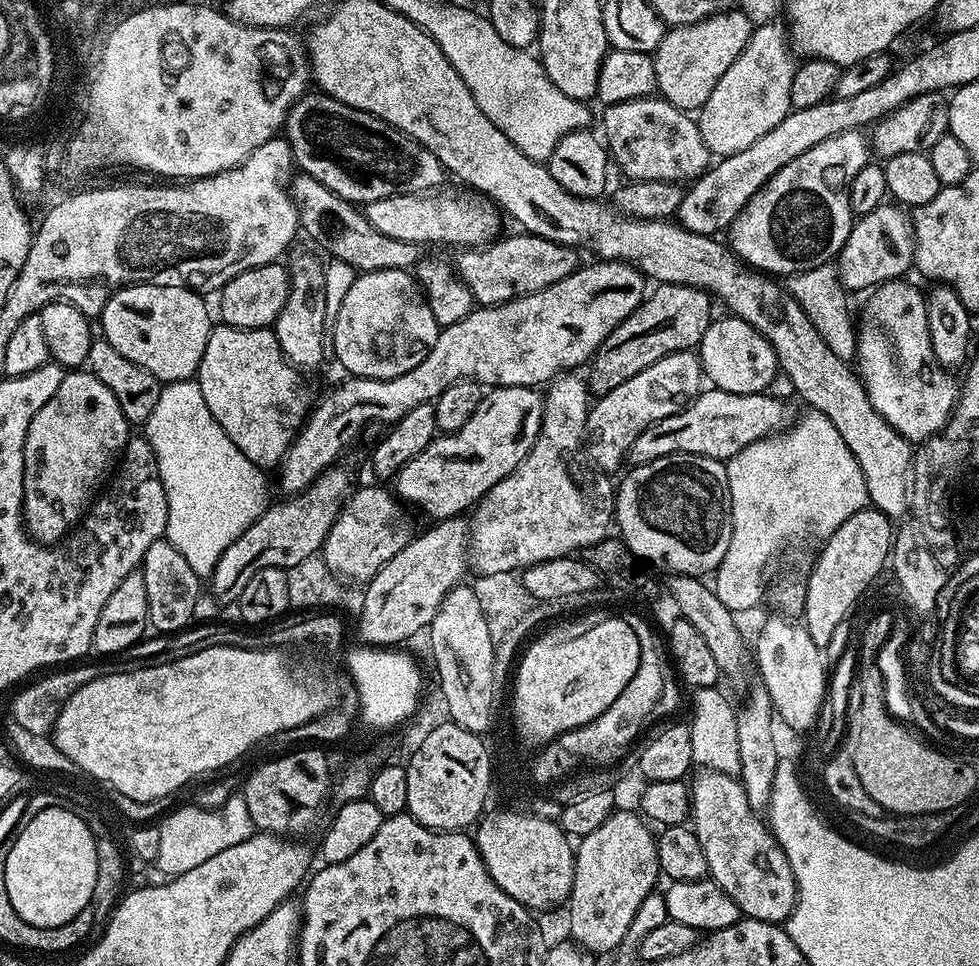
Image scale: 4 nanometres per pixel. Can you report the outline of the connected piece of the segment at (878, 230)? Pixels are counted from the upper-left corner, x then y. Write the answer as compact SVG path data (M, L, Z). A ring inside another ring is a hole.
M885 202L853 223L838 257L840 285L849 293L867 293L888 280L901 279L915 263L916 241L911 215L899 205Z

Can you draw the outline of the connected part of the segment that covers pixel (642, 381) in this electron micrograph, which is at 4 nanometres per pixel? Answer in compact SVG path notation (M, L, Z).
M689 350L666 354L666 358L658 358L654 366L646 366L646 370L634 374L634 378L622 382L622 386L614 386L614 390L599 397L588 409L583 443L587 459L593 465L596 463L601 473L612 474L620 463L627 461L634 438L654 422L670 418L670 414L680 412L695 400L702 391L700 380L702 384L704 379L699 355Z

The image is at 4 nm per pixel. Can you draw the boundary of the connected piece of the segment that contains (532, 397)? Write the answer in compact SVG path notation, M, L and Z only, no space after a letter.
M493 387L485 391L482 402L478 402L478 410L470 414L470 422L457 432L446 432L437 435L435 440L422 450L394 477L394 492L401 501L409 500L412 504L420 504L420 508L433 521L451 520L467 513L473 506L479 504L482 497L489 492L502 478L506 478L519 464L532 453L538 430L544 421L544 396L536 388Z

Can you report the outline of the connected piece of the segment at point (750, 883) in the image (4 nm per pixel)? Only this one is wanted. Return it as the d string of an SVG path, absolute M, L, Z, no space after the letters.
M699 769L693 778L690 824L705 851L709 877L733 898L747 919L785 923L796 905L796 880L769 825L750 806L743 784L731 773L712 769Z

